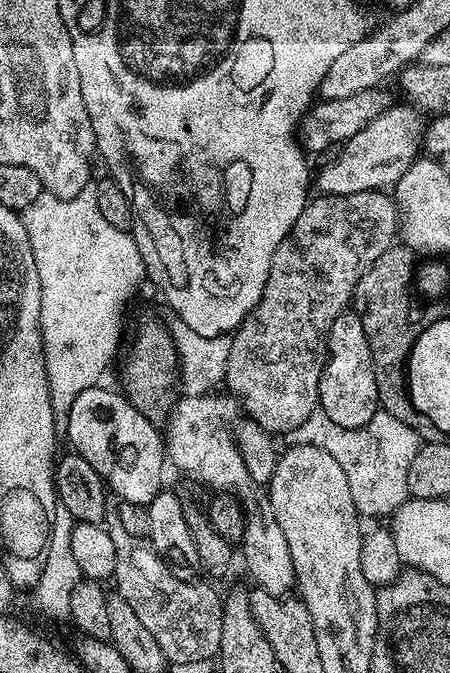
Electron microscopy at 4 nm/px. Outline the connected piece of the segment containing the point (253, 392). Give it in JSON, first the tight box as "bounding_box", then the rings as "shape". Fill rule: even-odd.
{"bounding_box":[222,191,398,434],"shape":[[[375,191],[359,192],[354,200],[351,195],[325,195],[321,200],[313,199],[305,203],[302,214],[298,214],[286,238],[278,242],[260,300],[231,337],[228,361],[225,359],[222,364],[223,383],[228,383],[229,390],[233,392],[231,395],[238,401],[247,419],[268,434],[291,433],[293,428],[302,426],[302,422],[317,411],[320,373],[328,355],[328,333],[332,330],[334,318],[349,307],[348,299],[352,300],[357,291],[359,278],[370,260],[368,251],[372,248],[372,239],[376,236],[375,251],[379,253],[386,251],[398,236],[398,208],[391,199],[387,200],[387,195]],[[371,216],[376,216],[376,224]]]}

